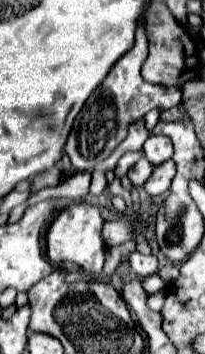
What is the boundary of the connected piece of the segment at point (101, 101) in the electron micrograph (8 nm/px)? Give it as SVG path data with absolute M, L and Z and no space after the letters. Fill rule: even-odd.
M141 17L137 21L137 31L135 31L135 45L131 51L127 51L107 73L103 83L91 93L91 97L85 101L81 113L77 115L71 135L65 143L65 153L69 155L71 163L81 169L89 171L93 169L99 161L107 159L111 151L125 139L127 127L145 117L147 111L153 107L161 109L171 109L179 105L182 101L182 88L163 87L147 83L141 77L141 65L147 59L147 33L145 33L145 19ZM119 119L119 123L117 123Z

